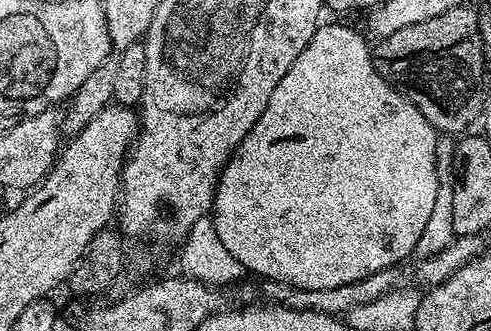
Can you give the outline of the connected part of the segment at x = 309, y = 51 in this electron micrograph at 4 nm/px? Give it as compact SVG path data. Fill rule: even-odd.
M321 25L314 32L314 36L310 40L308 47L298 56L298 60L294 60L294 64L290 64L290 72L286 72L286 76L282 76L282 80L278 80L278 88L274 88L274 92L270 96L270 100L266 104L266 108L262 112L262 116L258 116L258 120L254 124L254 128L250 128L250 132L246 132L246 136L242 140L242 144L236 146L236 150L232 154L232 158L225 164L224 170L220 173L220 182L216 186L216 200L214 203L214 221L216 231L218 232L218 240L222 240L222 244L226 248L226 252L230 252L230 256L234 256L234 260L238 260L238 264L242 264L245 271L249 275L261 274L261 279L269 282L288 282L292 286L298 288L306 288L307 290L317 290L318 288L342 288L342 284L354 284L354 280L362 280L366 276L370 276L374 272L382 272L399 267L403 258L413 257L416 254L416 245L422 237L422 231L426 228L426 223L430 217L430 211L434 209L434 199L438 197L438 176L436 175L436 140L438 132L426 120L426 116L422 116L422 112L418 112L418 108L410 101L405 94L393 88L389 82L376 70L376 65L372 63L372 50L370 46L364 43L364 38L356 30L351 30L348 26L324 26Z

